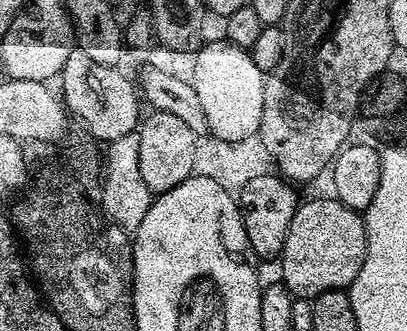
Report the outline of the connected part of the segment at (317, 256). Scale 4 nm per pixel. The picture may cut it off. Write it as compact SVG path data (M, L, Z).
M308 200L299 205L290 222L290 230L284 239L284 251L278 257L282 283L293 297L315 298L330 290L346 290L354 282L358 270L362 270L362 262L366 254L368 235L364 229L364 217L346 206L341 200Z

